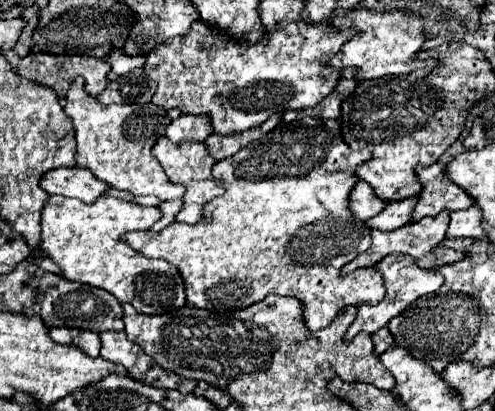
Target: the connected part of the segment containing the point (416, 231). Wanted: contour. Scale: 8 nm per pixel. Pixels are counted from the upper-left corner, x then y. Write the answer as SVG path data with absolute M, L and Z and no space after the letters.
M442 210L442 214L438 214L436 218L422 218L420 222L410 222L398 230L390 230L390 232L382 232L382 230L374 230L372 232L372 246L360 254L356 260L352 260L350 264L346 264L342 268L342 276L356 270L356 268L366 268L366 266L376 266L382 258L390 256L390 254L410 254L418 264L428 262L426 268L438 268L444 264L452 263L454 260L464 258L464 252L454 252L453 249L448 248L448 258L445 257L445 248L442 246L442 240L446 238L446 230L450 224L450 212Z

